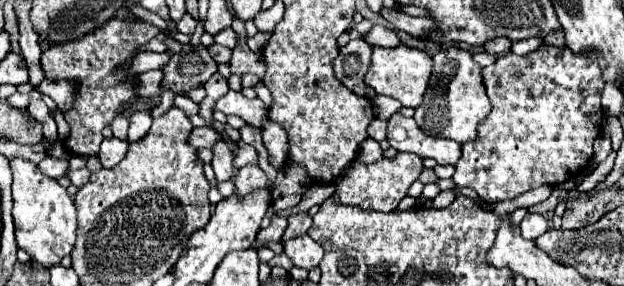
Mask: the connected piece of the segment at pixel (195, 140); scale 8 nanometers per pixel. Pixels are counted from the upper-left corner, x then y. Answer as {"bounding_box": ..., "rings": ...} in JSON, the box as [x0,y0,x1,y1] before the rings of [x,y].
{"bounding_box":[189,128,217,148],"rings":[[[195,128],[191,132],[189,144],[195,148],[213,148],[213,142],[217,142],[217,130],[215,128]]]}

